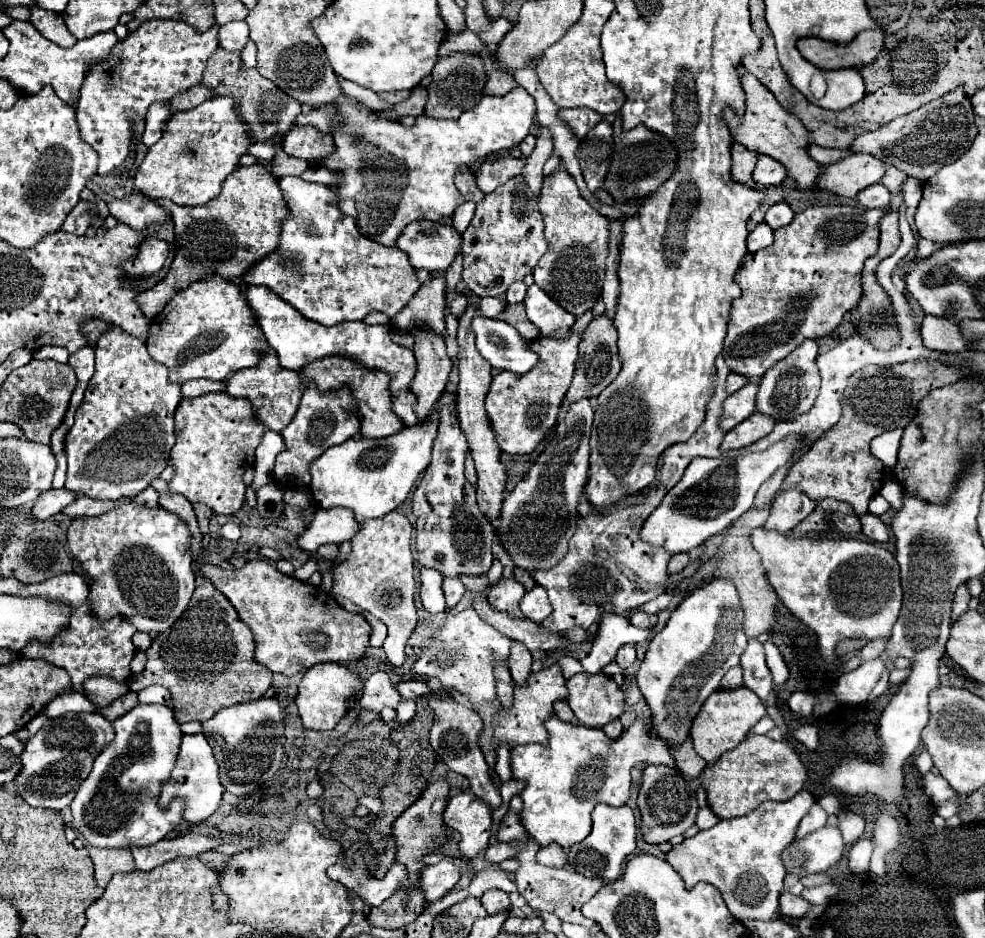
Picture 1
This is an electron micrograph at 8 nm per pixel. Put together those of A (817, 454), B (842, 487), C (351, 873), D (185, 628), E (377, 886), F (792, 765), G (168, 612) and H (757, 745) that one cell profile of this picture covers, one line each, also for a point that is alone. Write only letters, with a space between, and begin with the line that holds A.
A B
C E
D
F H
G

